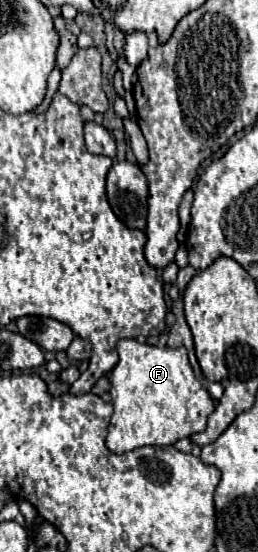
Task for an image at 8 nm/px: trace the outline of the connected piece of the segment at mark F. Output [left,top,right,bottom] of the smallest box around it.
[107,339,215,453]

